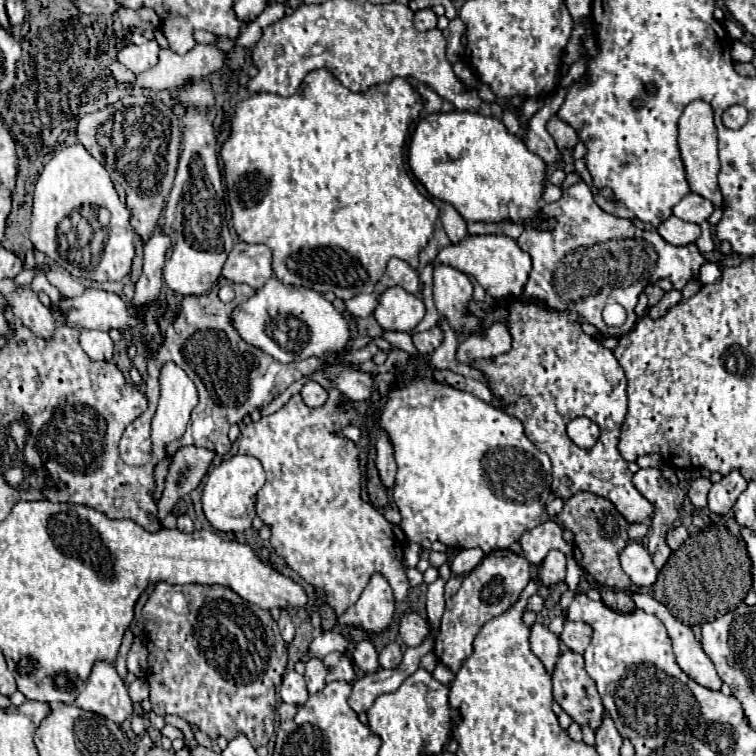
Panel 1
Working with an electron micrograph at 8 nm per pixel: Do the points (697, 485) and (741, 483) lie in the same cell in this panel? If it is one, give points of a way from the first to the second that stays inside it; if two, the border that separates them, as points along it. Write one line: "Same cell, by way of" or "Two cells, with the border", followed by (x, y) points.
Two cells, with the border (707, 510), (708, 495), (709, 490), (712, 488), (712, 484)

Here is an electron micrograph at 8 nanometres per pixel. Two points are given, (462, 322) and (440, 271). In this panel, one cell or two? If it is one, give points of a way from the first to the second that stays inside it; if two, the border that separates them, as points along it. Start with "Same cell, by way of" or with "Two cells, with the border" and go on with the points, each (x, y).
Same cell, by way of (459, 313), (451, 282)

